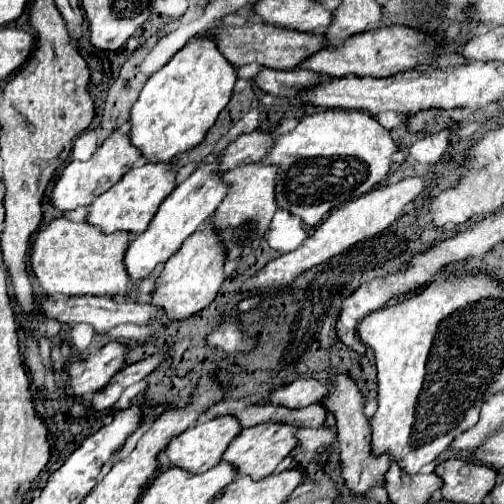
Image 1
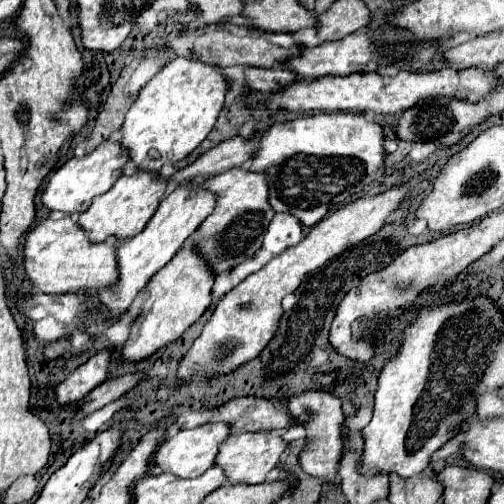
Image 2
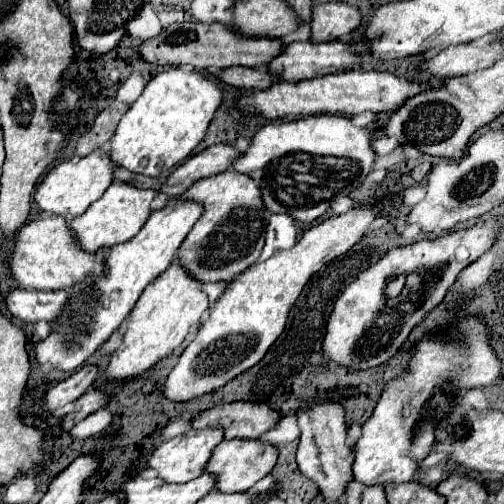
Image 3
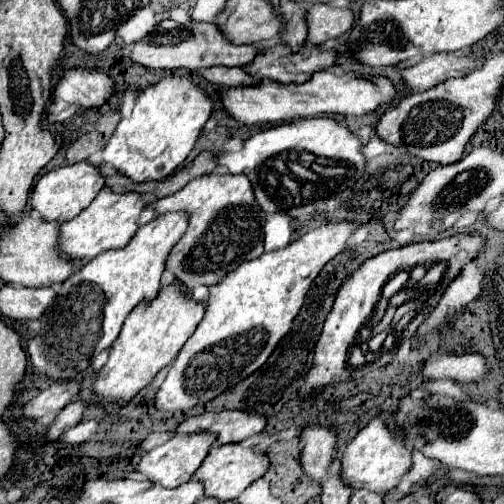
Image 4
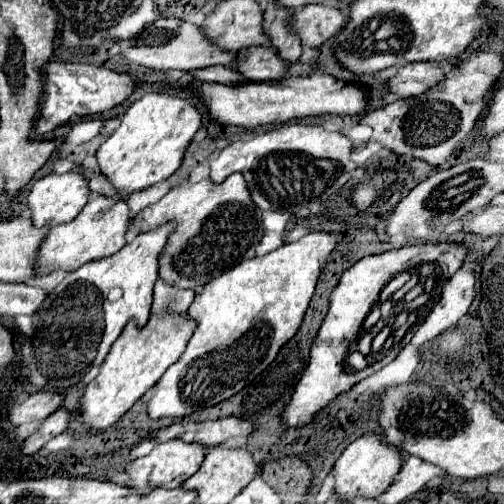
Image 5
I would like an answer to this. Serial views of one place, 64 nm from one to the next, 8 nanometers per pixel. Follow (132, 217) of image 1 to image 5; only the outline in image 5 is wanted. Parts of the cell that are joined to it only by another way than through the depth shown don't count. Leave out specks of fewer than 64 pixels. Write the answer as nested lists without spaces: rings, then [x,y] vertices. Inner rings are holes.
[[[108,196],[92,198],[72,222],[50,228],[38,252],[38,274],[50,274],[54,270],[76,270],[90,260],[118,252],[126,244],[126,234],[130,226],[132,218],[128,200],[116,200]]]

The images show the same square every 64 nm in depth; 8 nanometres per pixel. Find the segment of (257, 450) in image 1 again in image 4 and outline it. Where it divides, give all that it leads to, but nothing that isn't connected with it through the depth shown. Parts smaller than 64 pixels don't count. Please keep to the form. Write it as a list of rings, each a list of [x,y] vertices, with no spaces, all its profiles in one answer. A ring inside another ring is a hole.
[[[224,444],[214,446],[206,456],[204,464],[196,470],[200,482],[204,482],[204,496],[216,496],[218,500],[232,500],[238,498],[254,480],[262,478],[270,468],[270,458],[266,452],[256,452],[244,444]]]

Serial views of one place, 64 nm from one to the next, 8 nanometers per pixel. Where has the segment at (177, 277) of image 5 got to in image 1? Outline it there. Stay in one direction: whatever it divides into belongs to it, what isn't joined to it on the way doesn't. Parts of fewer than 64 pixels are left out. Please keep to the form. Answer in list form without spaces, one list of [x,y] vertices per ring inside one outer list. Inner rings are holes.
[[[244,164],[224,174],[224,180],[232,186],[230,194],[218,206],[212,222],[220,230],[224,246],[228,248],[228,260],[252,250],[256,242],[264,238],[270,228],[270,220],[278,208],[276,204],[276,164]]]

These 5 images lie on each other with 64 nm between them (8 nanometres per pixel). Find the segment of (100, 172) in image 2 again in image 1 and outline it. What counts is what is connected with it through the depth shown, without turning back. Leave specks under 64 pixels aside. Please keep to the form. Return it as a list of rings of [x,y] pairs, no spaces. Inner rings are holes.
[[[112,132],[110,138],[96,150],[96,154],[86,160],[86,162],[80,162],[80,160],[72,160],[64,172],[58,176],[56,180],[56,186],[52,190],[52,198],[50,202],[66,212],[66,210],[76,210],[78,206],[88,206],[92,204],[92,198],[104,194],[106,190],[110,190],[114,184],[118,184],[122,180],[122,176],[134,166],[134,162],[140,160],[140,150],[132,144],[132,140],[128,140],[128,132]]]

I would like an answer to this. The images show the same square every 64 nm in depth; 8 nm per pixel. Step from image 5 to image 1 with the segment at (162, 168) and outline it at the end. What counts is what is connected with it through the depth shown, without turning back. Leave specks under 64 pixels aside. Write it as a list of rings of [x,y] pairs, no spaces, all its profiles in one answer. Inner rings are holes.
[[[198,34],[144,84],[130,112],[132,144],[148,162],[172,162],[176,154],[202,142],[220,110],[230,102],[236,84],[236,66],[218,50],[214,34]]]

